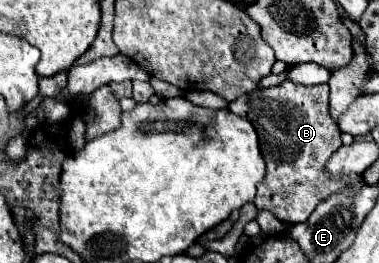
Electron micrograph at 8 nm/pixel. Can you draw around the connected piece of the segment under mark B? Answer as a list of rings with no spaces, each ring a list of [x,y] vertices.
[[[290,80],[268,90],[254,90],[240,96],[228,106],[234,114],[248,118],[260,138],[260,152],[266,162],[266,176],[258,184],[254,204],[258,210],[270,210],[286,224],[308,220],[314,208],[336,192],[360,192],[360,174],[340,174],[334,178],[326,172],[328,158],[342,146],[340,128],[330,116],[328,84],[300,86]]]

